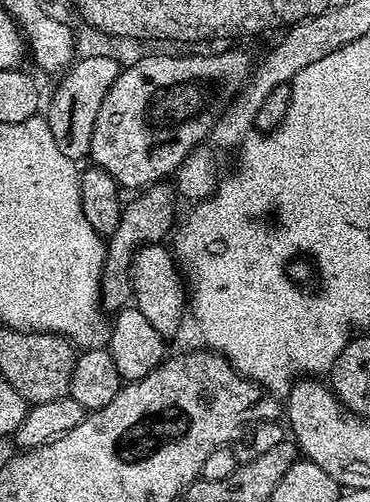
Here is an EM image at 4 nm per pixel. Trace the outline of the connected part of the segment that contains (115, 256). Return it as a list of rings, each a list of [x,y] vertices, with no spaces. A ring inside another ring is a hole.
[[[169,181],[153,182],[144,190],[137,191],[131,202],[122,207],[120,224],[116,232],[109,235],[105,243],[106,255],[102,261],[102,309],[106,312],[117,312],[131,301],[134,289],[130,283],[130,265],[134,254],[142,246],[158,244],[166,233],[171,233],[174,222],[174,190]]]

